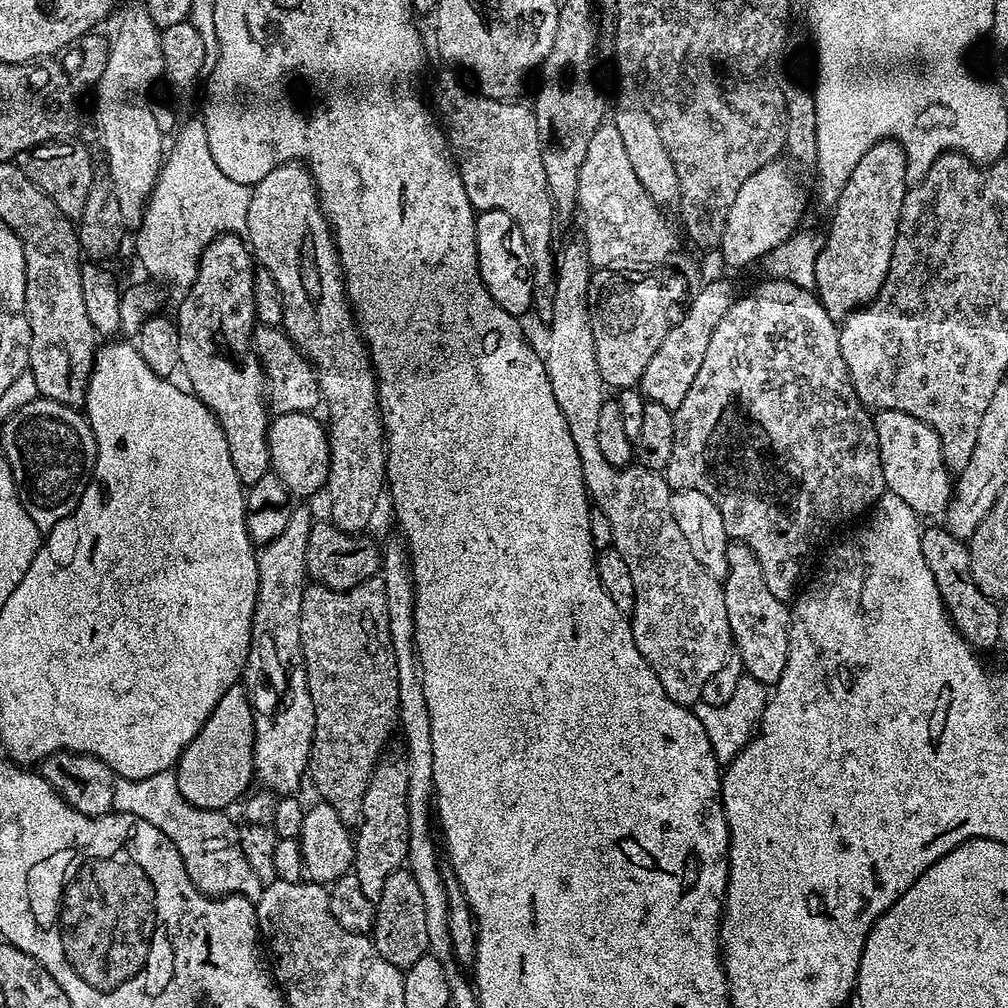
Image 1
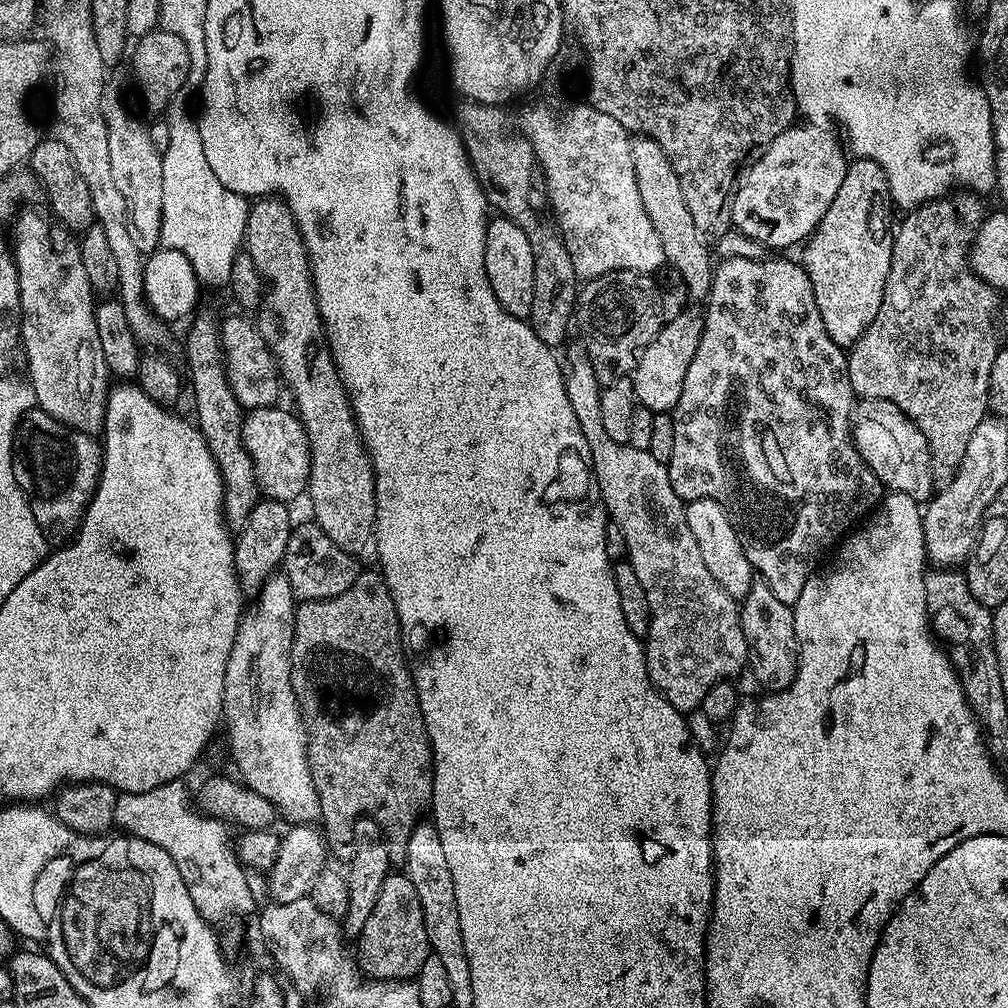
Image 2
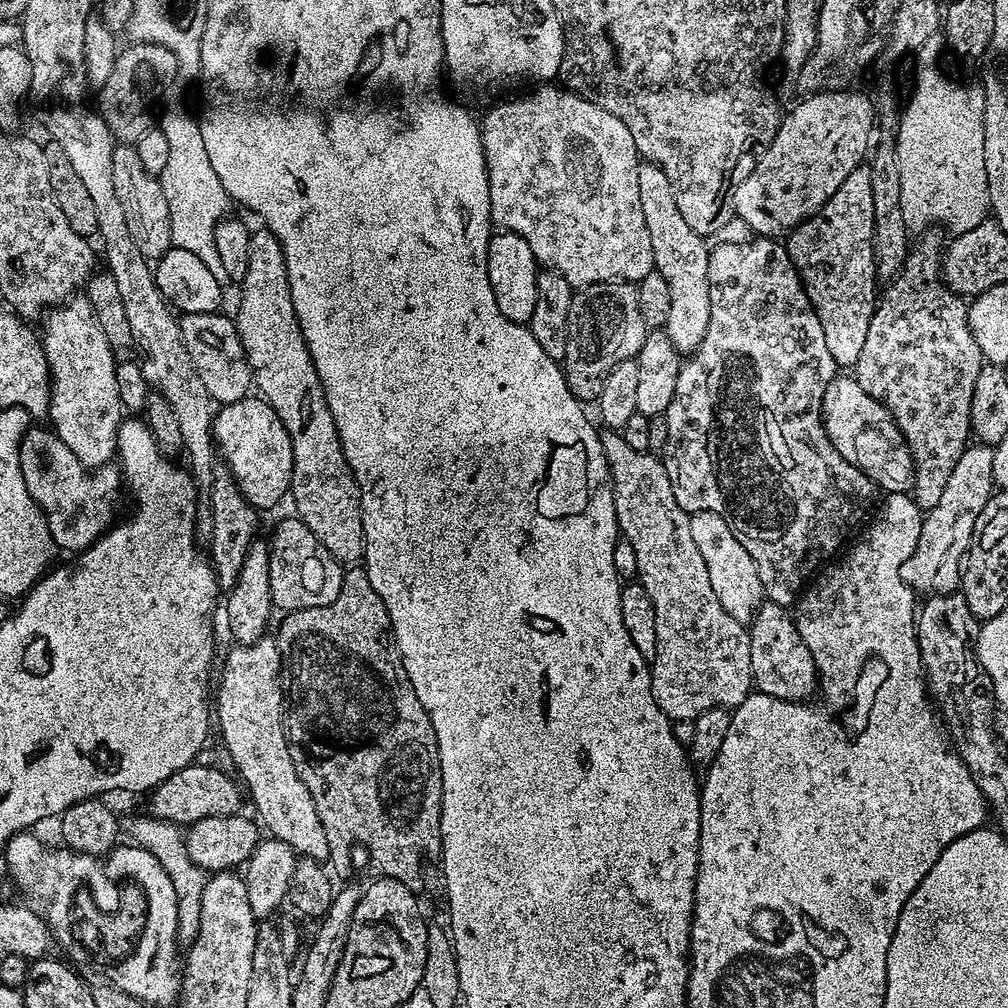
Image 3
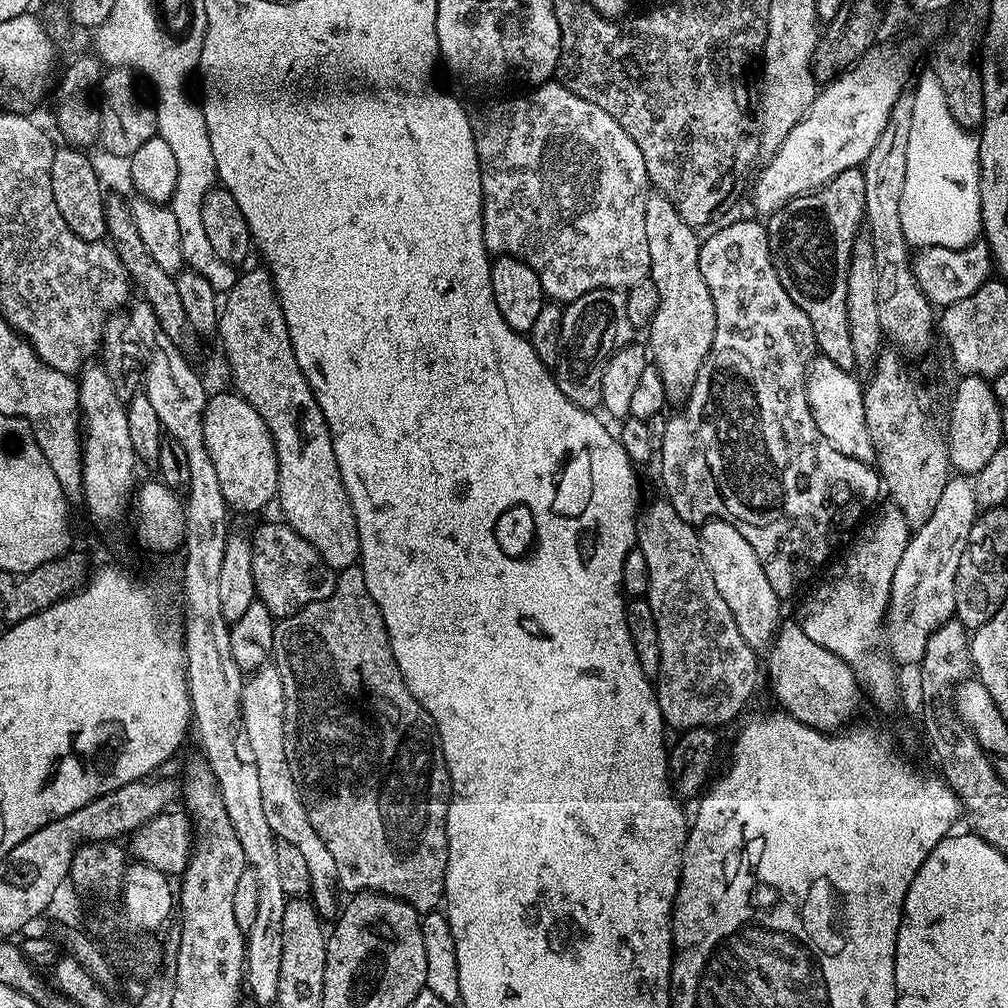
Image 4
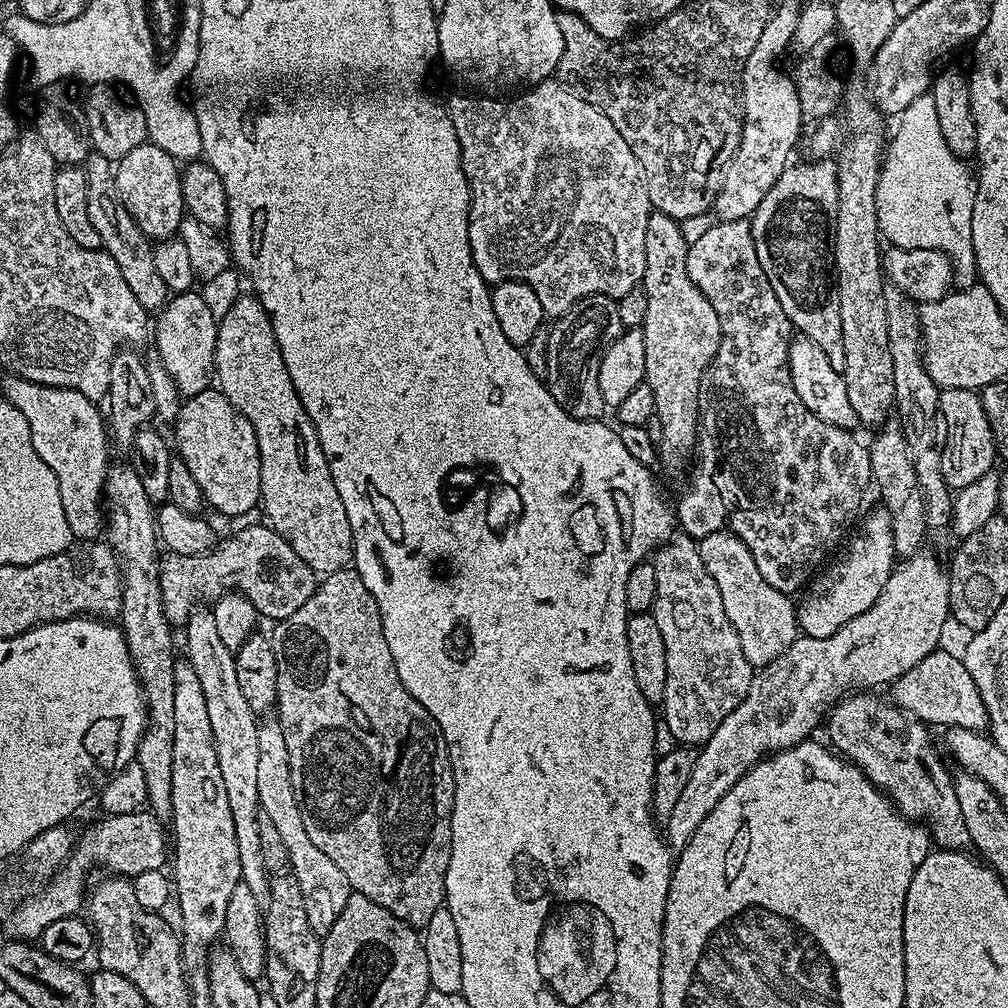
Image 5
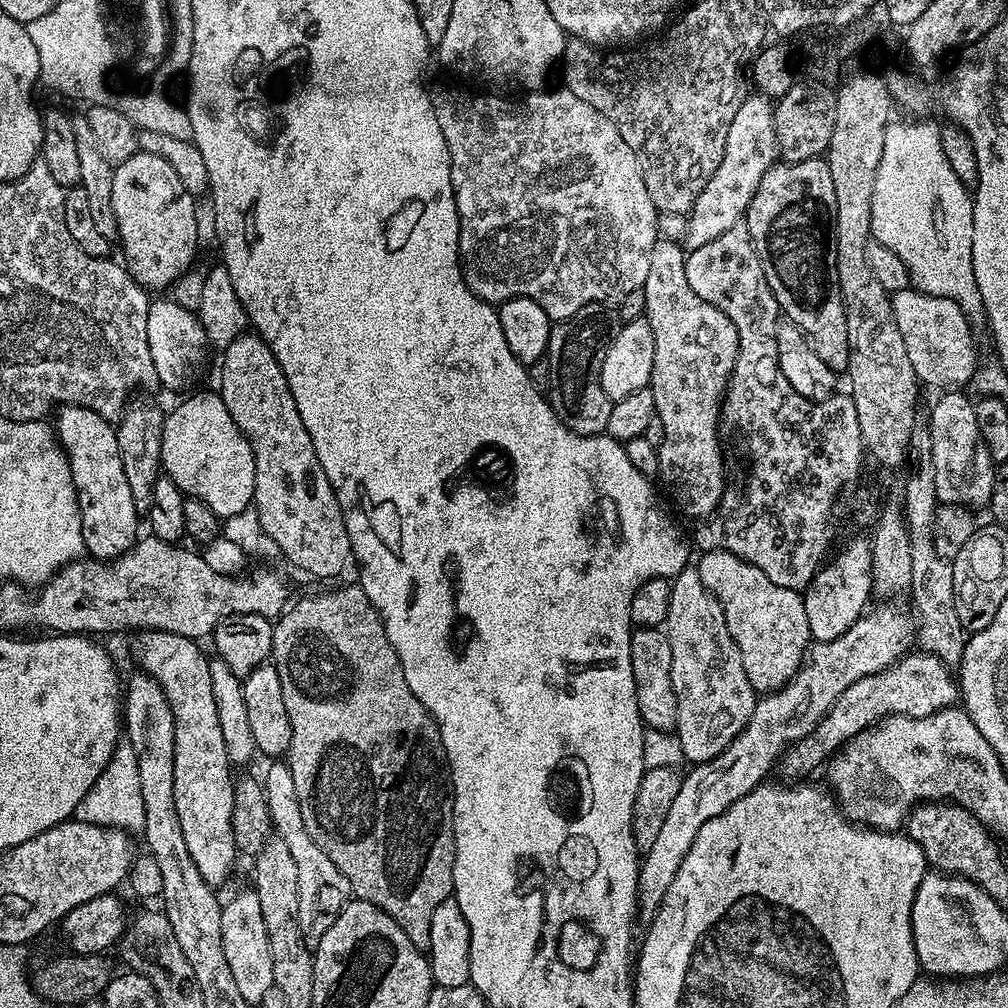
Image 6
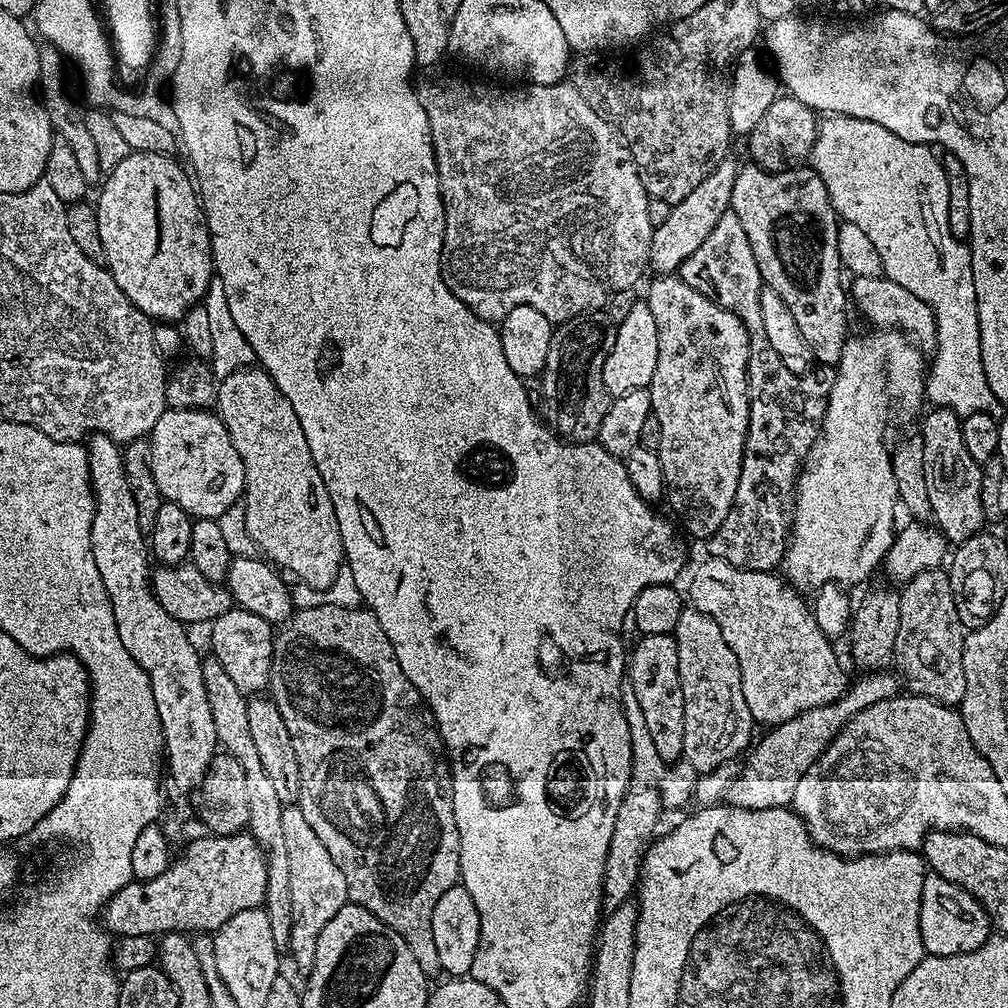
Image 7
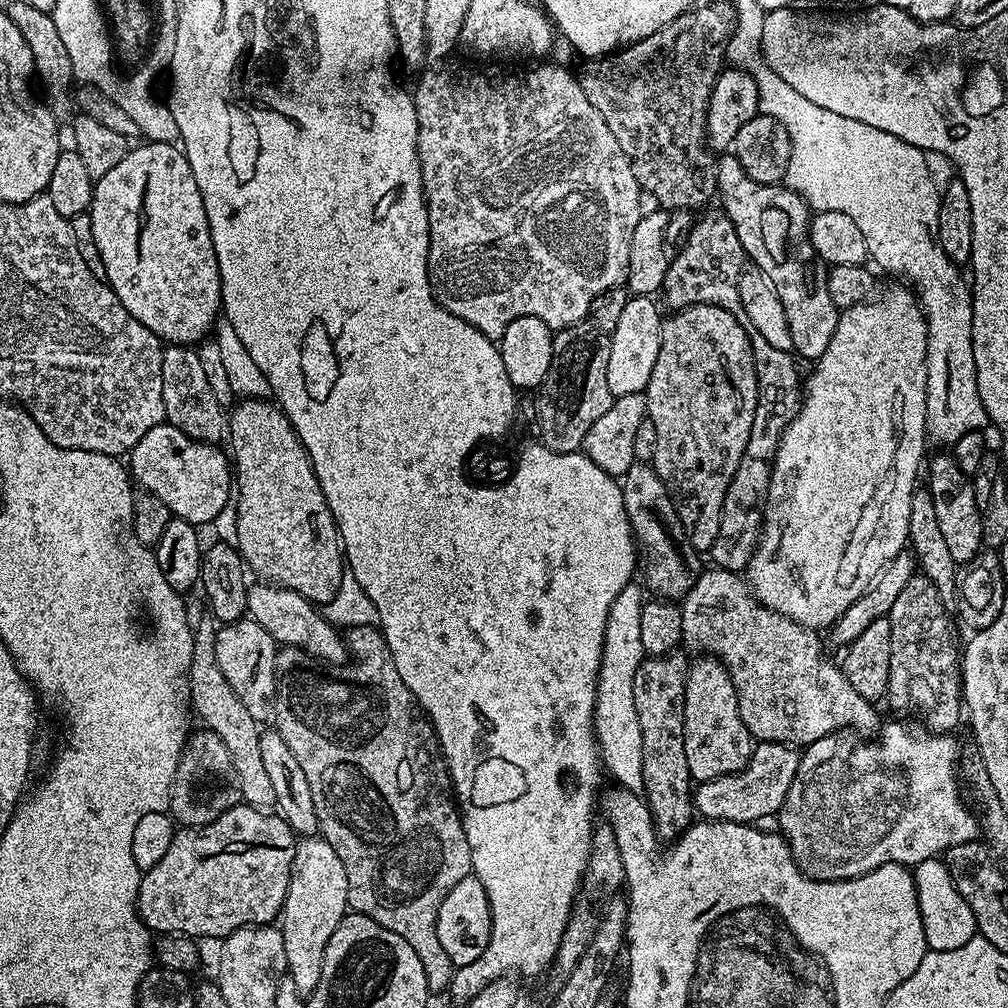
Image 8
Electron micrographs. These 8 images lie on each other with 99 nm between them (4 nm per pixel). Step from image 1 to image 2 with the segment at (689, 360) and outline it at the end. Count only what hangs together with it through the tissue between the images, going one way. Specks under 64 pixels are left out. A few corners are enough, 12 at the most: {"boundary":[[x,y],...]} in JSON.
{"boundary":[[704,317],[661,323],[630,376],[639,407],[671,413]]}

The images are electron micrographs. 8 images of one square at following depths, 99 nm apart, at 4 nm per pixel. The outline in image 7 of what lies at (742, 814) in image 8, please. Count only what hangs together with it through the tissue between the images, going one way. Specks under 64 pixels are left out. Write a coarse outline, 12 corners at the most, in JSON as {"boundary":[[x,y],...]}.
{"boundary":[[865,671],[833,704],[769,727],[727,803],[789,807],[802,774],[858,710],[897,695]]}

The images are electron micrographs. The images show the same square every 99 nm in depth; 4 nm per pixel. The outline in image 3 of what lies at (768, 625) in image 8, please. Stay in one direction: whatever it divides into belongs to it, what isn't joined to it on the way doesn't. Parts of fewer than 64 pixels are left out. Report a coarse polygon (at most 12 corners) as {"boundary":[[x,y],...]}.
{"boundary":[[713,512],[690,515],[722,610],[751,625],[765,603],[754,558]]}

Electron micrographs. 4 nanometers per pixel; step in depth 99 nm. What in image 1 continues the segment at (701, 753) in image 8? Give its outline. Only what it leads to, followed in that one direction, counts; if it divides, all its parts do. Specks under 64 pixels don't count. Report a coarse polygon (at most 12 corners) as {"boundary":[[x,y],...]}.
{"boundary":[[559,255],[542,359],[634,578],[634,642],[692,706],[734,652],[724,589],[651,468],[610,466],[593,271]]}

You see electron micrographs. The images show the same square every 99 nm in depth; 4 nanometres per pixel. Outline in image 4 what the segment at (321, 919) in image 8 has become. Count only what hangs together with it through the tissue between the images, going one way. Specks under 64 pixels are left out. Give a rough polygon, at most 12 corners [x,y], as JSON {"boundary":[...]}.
{"boundary":[[282,678],[245,679],[244,738],[258,766],[262,810],[277,838],[298,846],[311,903],[338,912],[338,866],[286,758]]}

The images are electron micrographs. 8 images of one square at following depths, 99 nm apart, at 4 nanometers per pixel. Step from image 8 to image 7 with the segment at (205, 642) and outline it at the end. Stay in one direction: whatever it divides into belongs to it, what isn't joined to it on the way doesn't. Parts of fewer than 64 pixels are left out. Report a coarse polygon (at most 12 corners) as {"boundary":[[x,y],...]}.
{"boundary":[[203,657],[219,747],[246,774],[247,831],[266,864],[262,905],[277,948],[292,929],[278,798],[250,734],[245,693]]}

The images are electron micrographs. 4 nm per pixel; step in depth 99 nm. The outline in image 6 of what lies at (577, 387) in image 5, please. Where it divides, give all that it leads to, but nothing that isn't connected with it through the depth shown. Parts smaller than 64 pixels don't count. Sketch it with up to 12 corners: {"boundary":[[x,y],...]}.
{"boundary":[[588,304],[548,339],[546,395],[579,436],[607,433],[614,316]]}

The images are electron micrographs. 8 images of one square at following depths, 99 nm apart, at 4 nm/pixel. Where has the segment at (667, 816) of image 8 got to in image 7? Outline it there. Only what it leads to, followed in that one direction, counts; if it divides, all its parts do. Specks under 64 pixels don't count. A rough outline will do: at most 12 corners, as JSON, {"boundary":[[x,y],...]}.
{"boundary":[[675,635],[640,636],[626,680],[658,754],[684,754]]}

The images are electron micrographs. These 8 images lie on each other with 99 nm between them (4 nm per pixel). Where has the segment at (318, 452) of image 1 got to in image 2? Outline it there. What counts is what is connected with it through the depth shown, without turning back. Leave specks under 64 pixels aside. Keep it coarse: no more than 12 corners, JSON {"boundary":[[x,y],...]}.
{"boundary":[[251,409],[242,442],[261,493],[308,491],[310,442],[299,415]]}

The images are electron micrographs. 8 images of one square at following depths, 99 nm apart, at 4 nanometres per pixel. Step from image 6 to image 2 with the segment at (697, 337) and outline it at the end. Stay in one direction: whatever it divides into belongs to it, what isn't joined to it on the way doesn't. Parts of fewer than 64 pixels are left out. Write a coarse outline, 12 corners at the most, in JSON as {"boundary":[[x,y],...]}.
{"boundary":[[632,140],[638,194],[665,261],[707,301],[714,259],[666,150]]}

